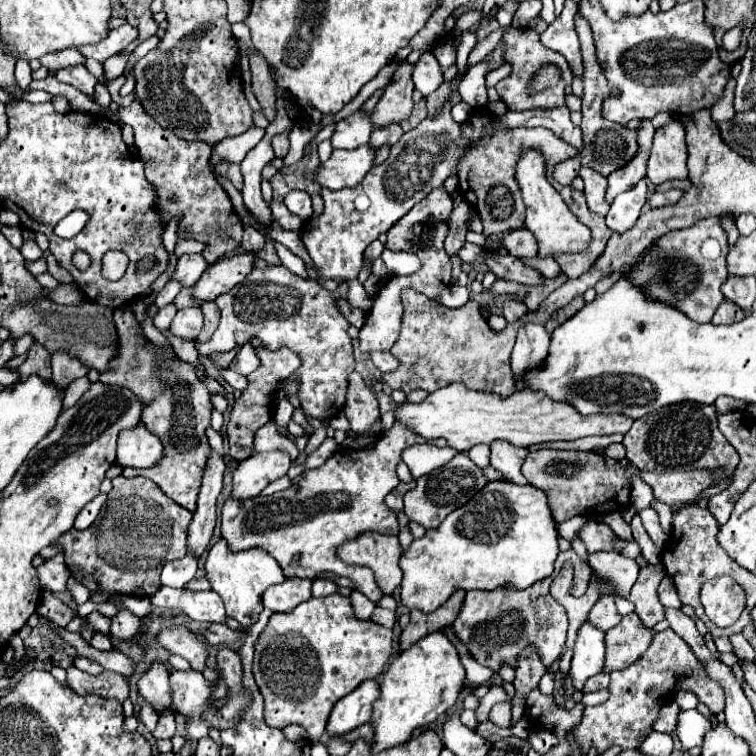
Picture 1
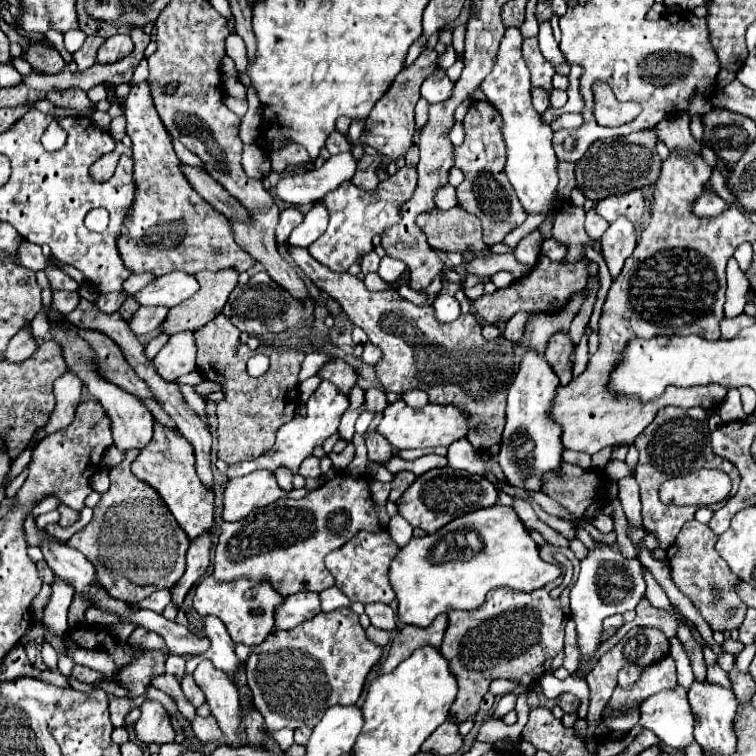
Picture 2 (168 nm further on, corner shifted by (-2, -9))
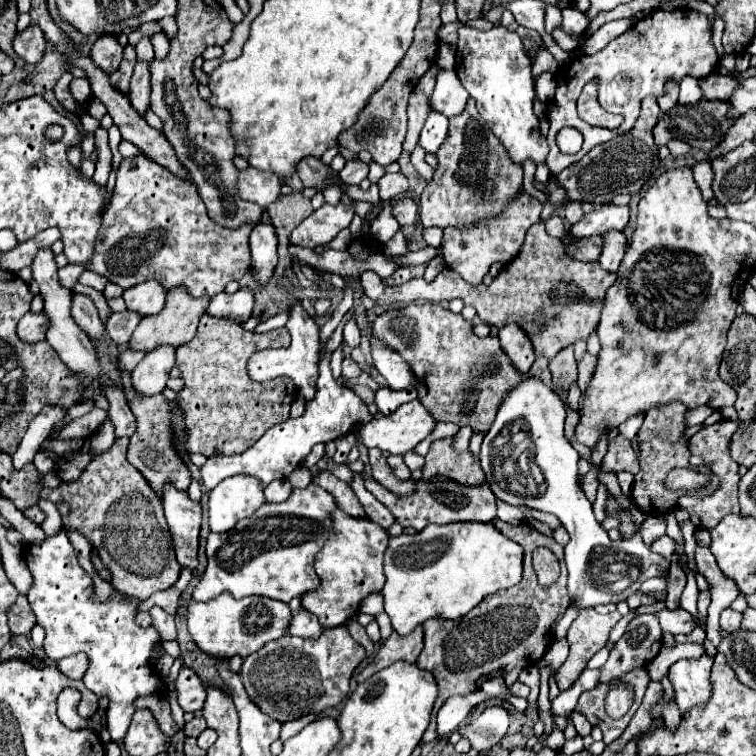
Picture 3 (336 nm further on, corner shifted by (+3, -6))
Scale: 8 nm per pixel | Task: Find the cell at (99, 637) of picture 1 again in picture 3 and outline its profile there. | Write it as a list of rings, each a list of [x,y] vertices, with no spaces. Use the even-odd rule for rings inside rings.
[[[72,655],[72,657],[68,657],[68,659],[58,661],[58,669],[60,669],[66,677],[70,677],[70,679],[82,679],[86,667],[88,667],[86,655]]]

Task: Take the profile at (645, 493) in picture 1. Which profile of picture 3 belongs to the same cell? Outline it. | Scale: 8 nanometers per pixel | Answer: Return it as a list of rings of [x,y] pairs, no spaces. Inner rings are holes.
[[[636,415],[636,417],[630,417],[626,423],[622,423],[622,425],[618,427],[620,435],[624,435],[626,439],[634,439],[636,433],[638,433],[638,429],[640,429],[640,425],[642,425],[642,417],[644,417],[644,415]]]

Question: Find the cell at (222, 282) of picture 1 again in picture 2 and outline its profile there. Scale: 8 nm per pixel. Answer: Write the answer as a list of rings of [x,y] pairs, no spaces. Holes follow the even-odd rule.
[[[235,270],[221,272],[197,272],[199,290],[179,306],[167,312],[165,322],[161,324],[161,334],[173,336],[177,332],[197,332],[209,320],[213,320],[225,306],[231,290],[237,286]]]

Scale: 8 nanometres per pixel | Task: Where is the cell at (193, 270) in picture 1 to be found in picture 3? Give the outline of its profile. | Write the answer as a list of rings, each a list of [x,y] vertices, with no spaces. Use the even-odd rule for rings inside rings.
[[[150,279],[126,289],[122,297],[130,311],[138,311],[142,315],[156,315],[164,309],[166,295],[168,291],[164,289],[164,285]]]

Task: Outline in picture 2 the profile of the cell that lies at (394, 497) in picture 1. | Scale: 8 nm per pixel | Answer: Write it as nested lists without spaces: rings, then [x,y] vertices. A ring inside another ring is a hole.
[[[401,470],[399,474],[395,474],[395,478],[391,482],[391,496],[389,496],[389,500],[397,502],[401,498],[401,494],[415,482],[415,478],[417,476],[411,474],[411,472],[407,472],[407,470]]]

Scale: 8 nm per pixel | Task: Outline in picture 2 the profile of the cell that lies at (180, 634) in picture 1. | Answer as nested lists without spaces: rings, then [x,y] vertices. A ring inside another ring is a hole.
[[[203,660],[195,668],[195,682],[205,692],[207,704],[211,708],[211,716],[221,726],[227,746],[239,748],[241,746],[241,738],[239,738],[241,718],[239,718],[237,688],[227,678],[227,674],[217,670],[209,660]]]

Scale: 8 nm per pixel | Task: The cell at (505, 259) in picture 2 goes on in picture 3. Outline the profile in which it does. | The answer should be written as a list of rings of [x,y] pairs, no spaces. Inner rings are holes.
[[[520,191],[518,197],[510,203],[510,207],[506,207],[506,211],[498,219],[488,219],[466,229],[446,227],[442,239],[446,267],[456,271],[466,283],[480,285],[492,263],[508,263],[516,257],[530,225],[540,222],[541,212],[542,203],[526,191]]]

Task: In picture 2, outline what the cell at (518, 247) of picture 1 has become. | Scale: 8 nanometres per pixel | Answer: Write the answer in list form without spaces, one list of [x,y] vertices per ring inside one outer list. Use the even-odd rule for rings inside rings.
[[[549,238],[549,240],[543,242],[541,254],[547,254],[551,260],[561,262],[561,260],[567,256],[567,246],[563,246],[563,242],[559,242],[559,240],[555,240],[555,238]]]

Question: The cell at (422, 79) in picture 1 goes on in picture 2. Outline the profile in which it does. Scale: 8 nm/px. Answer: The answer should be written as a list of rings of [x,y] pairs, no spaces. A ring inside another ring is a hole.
[[[441,68],[435,70],[435,74],[429,76],[421,86],[421,96],[429,104],[445,102],[447,98],[451,98],[451,94],[453,94],[453,82],[445,76],[445,72]]]

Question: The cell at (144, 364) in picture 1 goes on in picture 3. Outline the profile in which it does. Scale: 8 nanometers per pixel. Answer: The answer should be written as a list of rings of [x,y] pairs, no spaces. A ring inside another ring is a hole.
[[[170,481],[162,489],[164,515],[172,533],[176,559],[190,571],[198,565],[198,533],[202,523],[202,505],[194,501],[188,491],[178,491]]]

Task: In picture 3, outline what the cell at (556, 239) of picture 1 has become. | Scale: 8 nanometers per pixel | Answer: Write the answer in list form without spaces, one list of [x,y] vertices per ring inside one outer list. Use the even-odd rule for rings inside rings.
[[[464,25],[458,31],[458,51],[456,51],[456,73],[474,97],[478,113],[490,127],[490,131],[504,145],[510,161],[518,167],[524,167],[524,161],[534,161],[536,165],[546,163],[548,141],[540,133],[540,121],[534,115],[534,81],[532,81],[532,63],[524,51],[522,39],[516,31],[506,27],[492,27],[490,31],[478,31]]]

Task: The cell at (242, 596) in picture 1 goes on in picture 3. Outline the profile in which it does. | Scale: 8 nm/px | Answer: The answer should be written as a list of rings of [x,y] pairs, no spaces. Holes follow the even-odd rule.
[[[222,591],[218,597],[210,601],[190,601],[188,605],[188,631],[192,639],[206,651],[208,655],[222,657],[246,657],[258,651],[264,643],[278,639],[286,633],[290,623],[290,607],[282,601],[252,595],[244,599],[234,599],[228,591]]]

